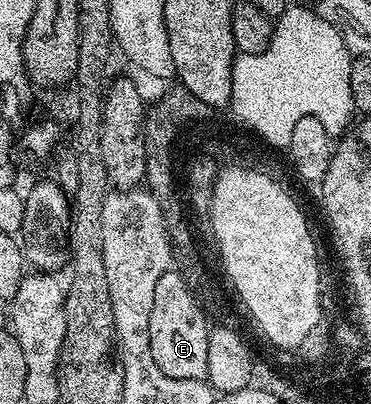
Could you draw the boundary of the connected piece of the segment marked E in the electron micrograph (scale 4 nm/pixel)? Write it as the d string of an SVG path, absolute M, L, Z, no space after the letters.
M170 269L163 273L163 277L159 277L159 282L155 284L155 305L151 305L151 357L155 357L155 365L159 365L159 369L163 369L163 373L167 373L167 377L179 377L180 379L205 379L207 373L207 337L209 336L210 320L207 318L206 312L202 310L202 305L198 300L198 296L194 290L189 287L184 276L176 269Z

